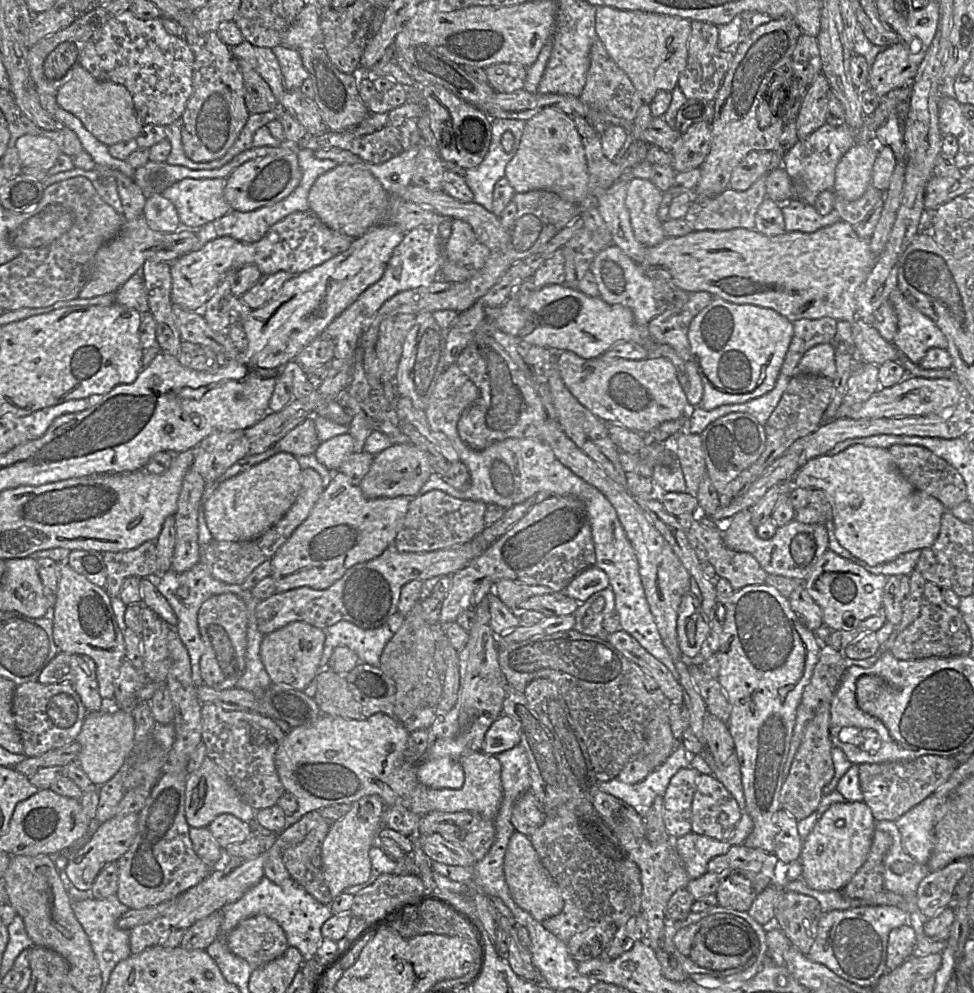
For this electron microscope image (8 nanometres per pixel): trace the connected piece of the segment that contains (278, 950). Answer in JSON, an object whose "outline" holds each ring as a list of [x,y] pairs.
{"outline":[[[259,914],[242,920],[226,937],[230,951],[256,969],[281,956],[289,947],[282,927]]]}

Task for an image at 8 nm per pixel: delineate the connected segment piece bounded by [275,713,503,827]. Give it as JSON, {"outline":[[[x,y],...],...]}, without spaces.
{"outline":[[[376,713],[359,720],[322,715],[310,727],[292,728],[285,734],[275,754],[275,767],[286,792],[295,796],[298,809],[286,817],[286,827],[298,822],[302,816],[337,804],[352,804],[364,796],[378,795],[386,806],[401,804],[410,811],[426,815],[433,811],[454,813],[474,811],[486,818],[495,819],[503,797],[501,763],[495,755],[481,750],[462,758],[464,783],[459,789],[433,789],[421,784],[417,778],[417,764],[407,760],[410,733],[396,717]]]}

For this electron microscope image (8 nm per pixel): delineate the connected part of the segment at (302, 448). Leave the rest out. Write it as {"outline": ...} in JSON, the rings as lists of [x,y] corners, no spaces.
{"outline":[[[308,417],[275,445],[279,452],[299,457],[314,454],[319,444],[314,418]]]}

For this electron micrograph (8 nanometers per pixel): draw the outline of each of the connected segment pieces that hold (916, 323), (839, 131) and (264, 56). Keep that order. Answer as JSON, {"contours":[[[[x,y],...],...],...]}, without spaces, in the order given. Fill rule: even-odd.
{"contours":[[[[897,287],[888,300],[897,316],[897,332],[892,343],[902,355],[919,365],[928,349],[947,349],[947,339],[937,325],[912,306]]],[[[825,123],[788,150],[782,157],[782,168],[786,170],[795,186],[795,198],[815,204],[822,191],[833,190],[835,170],[843,155],[856,144],[856,133],[846,124],[831,126]]],[[[245,39],[239,45],[231,47],[236,60],[248,62],[269,85],[279,103],[285,88],[280,64],[271,48],[254,46]]]]}

